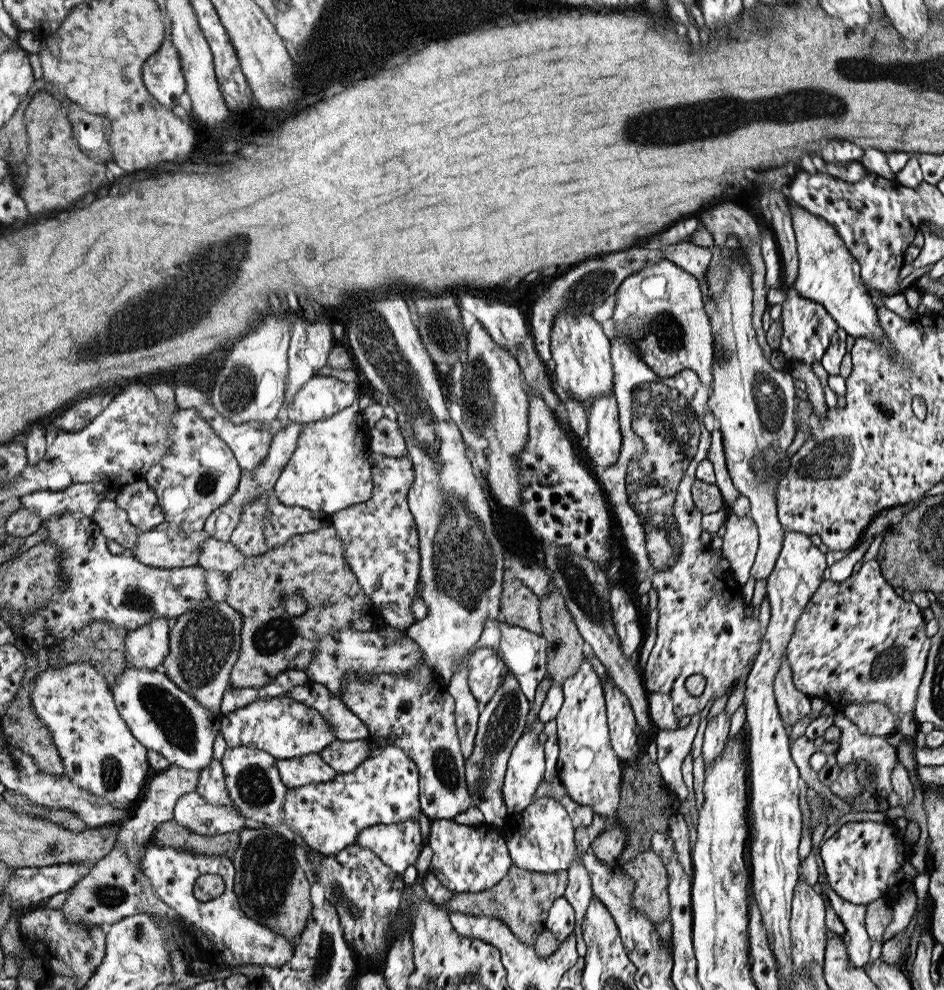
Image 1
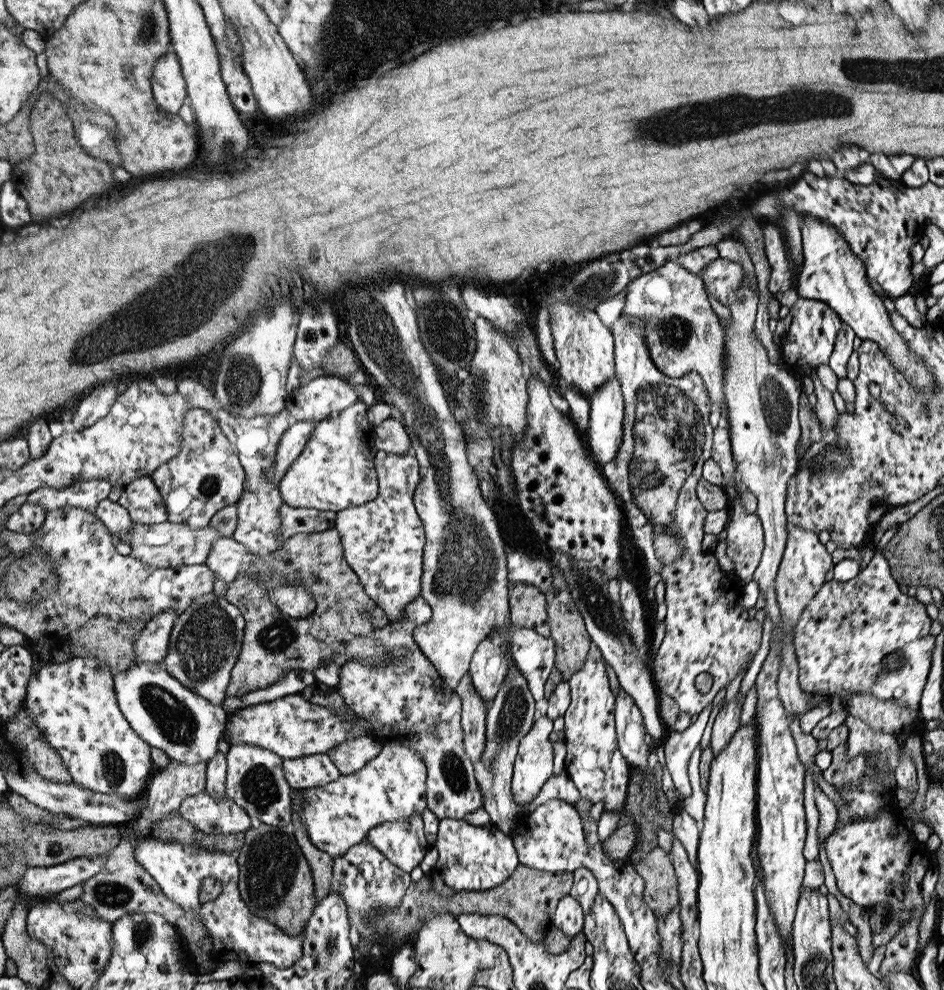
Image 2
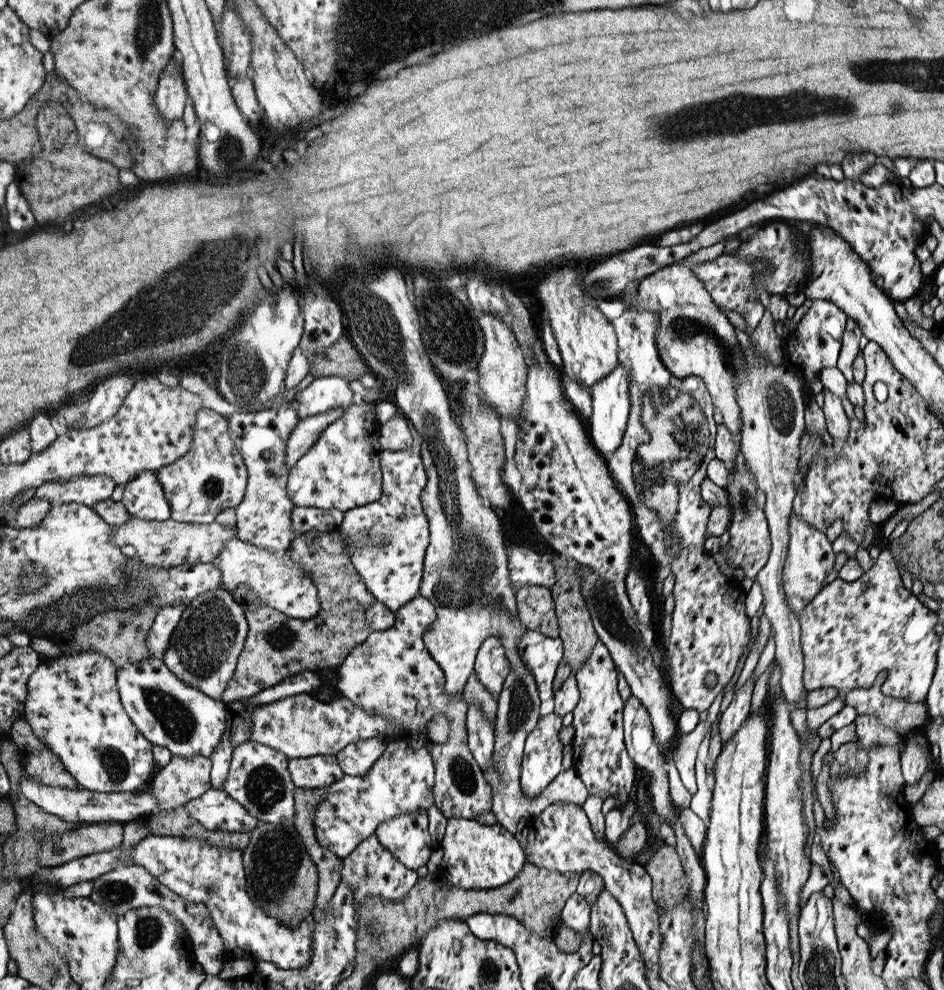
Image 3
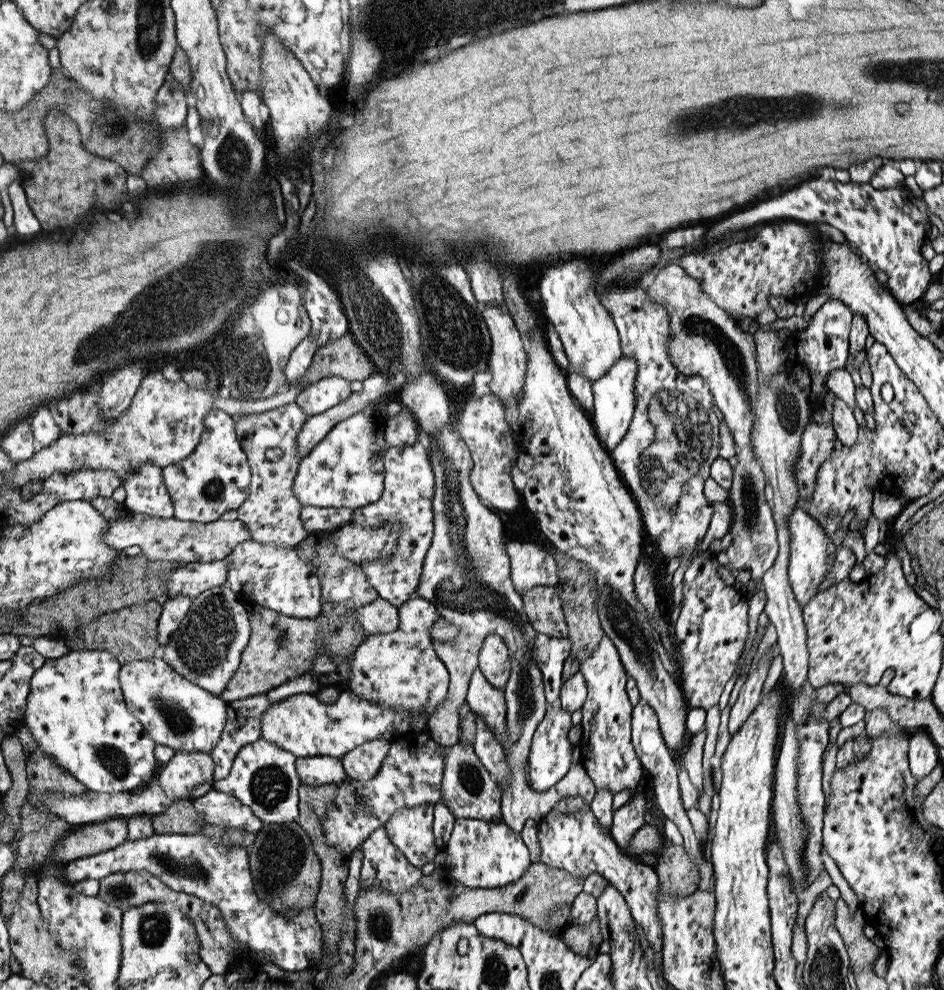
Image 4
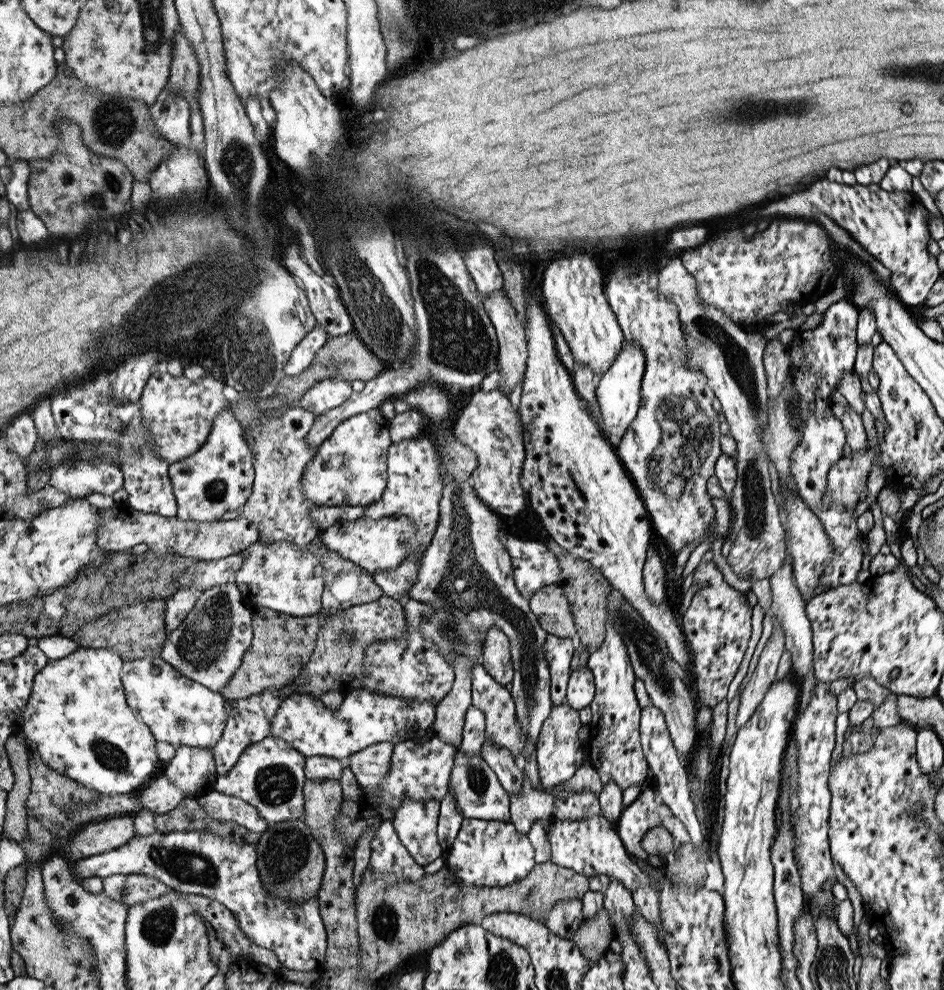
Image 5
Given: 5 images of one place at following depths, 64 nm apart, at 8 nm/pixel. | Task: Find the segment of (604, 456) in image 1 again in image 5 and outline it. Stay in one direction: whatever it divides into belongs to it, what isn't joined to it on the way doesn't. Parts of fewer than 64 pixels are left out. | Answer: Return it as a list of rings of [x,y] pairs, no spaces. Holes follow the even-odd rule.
[[[633,342],[633,346],[623,346],[617,362],[609,368],[609,372],[605,372],[601,376],[601,380],[595,386],[595,398],[599,404],[599,414],[601,414],[601,424],[605,430],[605,438],[615,440],[613,444],[621,442],[623,434],[629,432],[631,422],[635,420],[639,408],[641,408],[641,382],[645,378],[645,368],[647,368],[647,358],[641,346],[637,346],[637,342]]]

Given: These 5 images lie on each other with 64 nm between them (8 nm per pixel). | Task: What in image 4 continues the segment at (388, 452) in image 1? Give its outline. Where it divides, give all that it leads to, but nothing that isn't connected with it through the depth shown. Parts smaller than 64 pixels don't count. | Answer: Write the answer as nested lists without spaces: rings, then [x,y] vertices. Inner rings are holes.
[[[403,408],[397,416],[387,418],[385,438],[389,442],[387,448],[399,448],[399,446],[407,448],[411,444],[417,444],[421,434],[419,434],[419,426],[417,426],[415,416],[407,408]]]

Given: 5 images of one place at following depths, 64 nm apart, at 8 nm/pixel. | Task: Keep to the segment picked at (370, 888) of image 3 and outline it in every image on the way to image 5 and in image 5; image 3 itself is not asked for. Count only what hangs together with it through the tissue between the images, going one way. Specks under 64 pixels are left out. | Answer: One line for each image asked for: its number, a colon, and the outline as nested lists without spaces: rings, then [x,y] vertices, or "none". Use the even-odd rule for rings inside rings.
4: [[[377,828],[365,844],[361,844],[361,870],[359,870],[359,890],[381,886],[391,894],[407,892],[413,888],[421,870],[409,864],[401,852],[397,852],[385,836],[385,828]]]
5: [[[389,820],[379,824],[373,840],[369,842],[369,852],[371,852],[371,854],[369,854],[369,864],[367,864],[367,866],[369,866],[373,872],[393,874],[393,876],[397,878],[397,884],[403,884],[405,880],[409,880],[409,882],[419,882],[419,880],[425,876],[423,868],[421,868],[417,862],[413,862],[413,858],[407,854],[407,850],[399,844],[399,840],[397,840],[397,836],[395,836],[395,830],[391,828],[391,822],[389,822]]]

